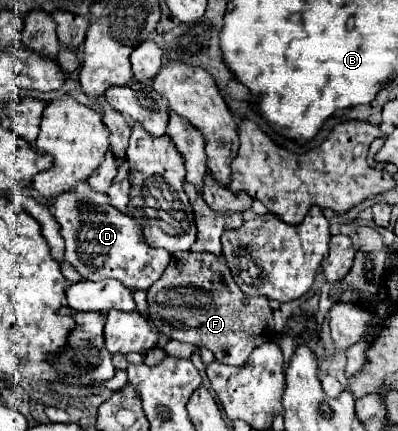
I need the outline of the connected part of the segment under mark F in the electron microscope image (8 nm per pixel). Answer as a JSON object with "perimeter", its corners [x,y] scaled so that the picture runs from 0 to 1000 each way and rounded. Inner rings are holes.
{"perimeter":[[[482,580],[442,585],[422,613],[422,626],[407,636],[402,650],[392,650],[392,659],[367,682],[372,682],[372,733],[382,752],[397,761],[397,770],[407,770],[432,789],[487,798],[492,807],[523,807],[558,845],[603,849],[623,835],[623,821],[643,803],[693,784],[683,715],[673,705],[673,691],[618,687],[588,654],[563,608],[563,594],[543,594],[528,585],[482,585]]]}

